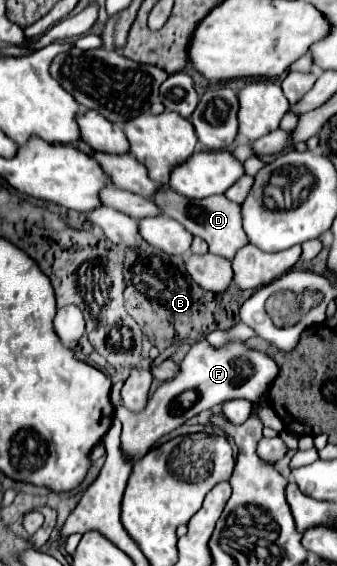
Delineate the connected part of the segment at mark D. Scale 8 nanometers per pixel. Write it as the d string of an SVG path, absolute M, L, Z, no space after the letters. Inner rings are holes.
M162 190L154 196L154 200L162 208L164 216L178 220L190 234L206 240L210 246L210 254L232 260L236 252L248 244L248 236L242 226L242 206L234 204L226 196L208 196L206 200L190 200L174 190Z

